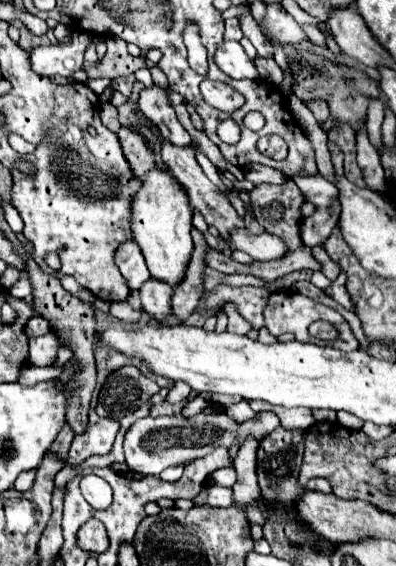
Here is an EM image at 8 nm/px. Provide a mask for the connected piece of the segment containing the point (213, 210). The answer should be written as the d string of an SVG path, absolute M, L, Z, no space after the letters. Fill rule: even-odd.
M138 114L138 116L140 116L142 122L156 134L156 138L160 140L160 156L162 156L162 162L164 162L166 170L168 170L168 172L178 180L178 184L186 190L186 194L188 194L188 198L190 198L190 206L196 208L196 210L200 210L202 216L206 218L206 222L212 224L212 226L216 226L220 234L228 234L228 230L232 230L232 226L244 228L244 220L236 214L236 210L232 208L232 204L228 202L228 198L224 198L224 196L220 194L220 190L218 190L218 188L208 180L208 176L202 172L200 164L196 162L194 148L192 148L192 146L176 146L176 144L168 142L168 138L162 136L160 128L154 126L154 122L150 122L144 114Z

